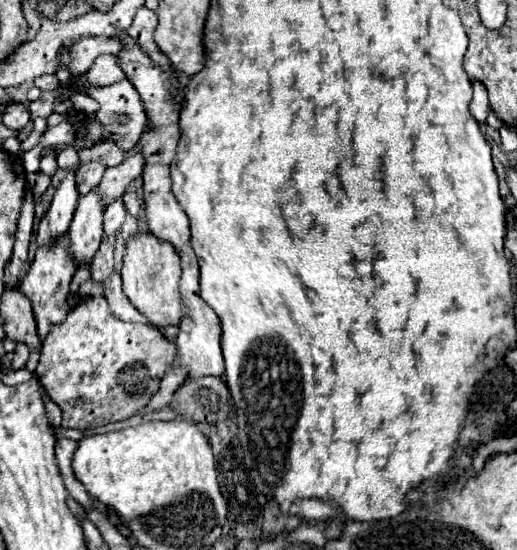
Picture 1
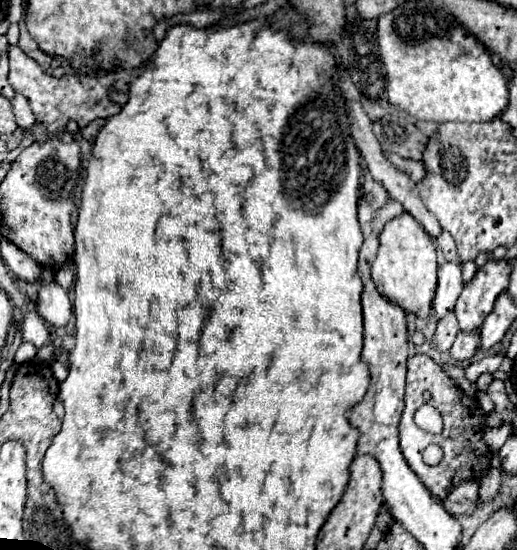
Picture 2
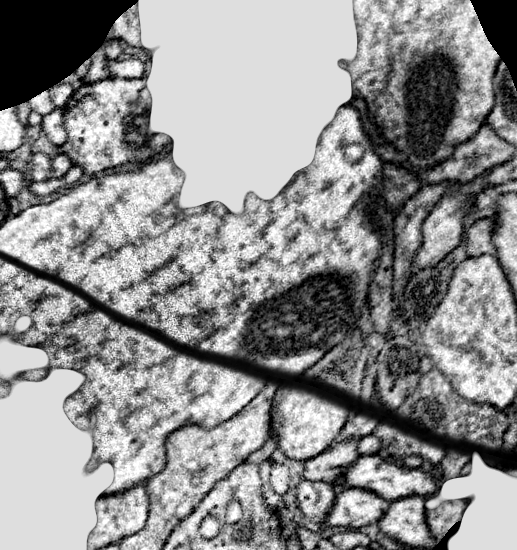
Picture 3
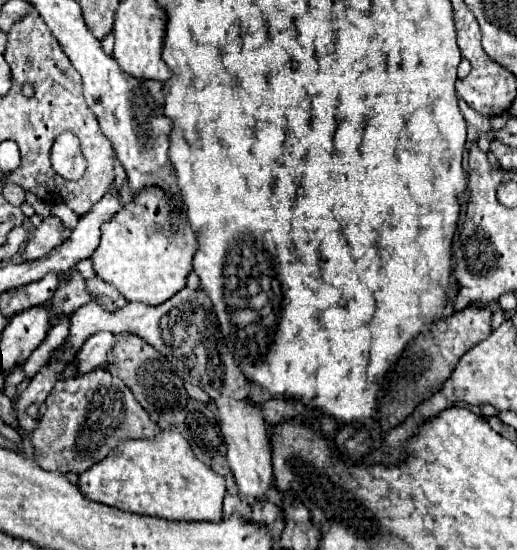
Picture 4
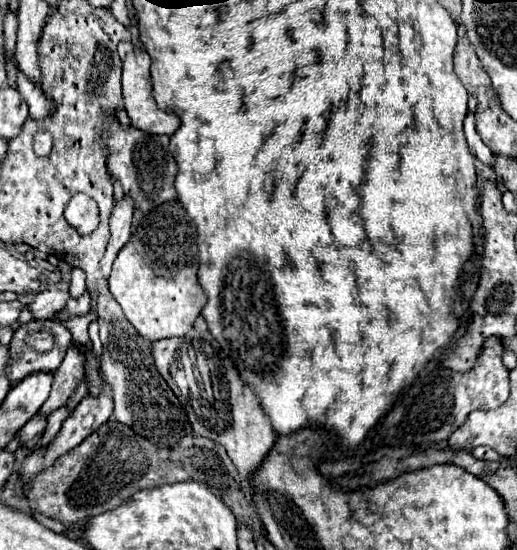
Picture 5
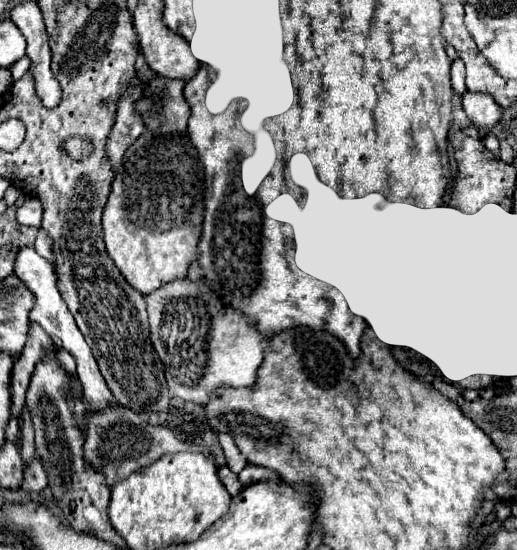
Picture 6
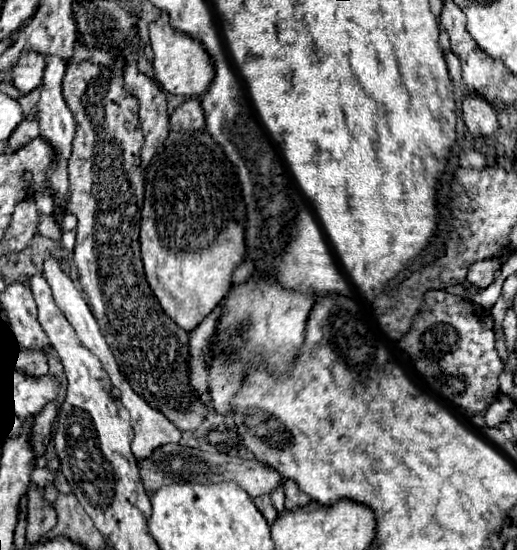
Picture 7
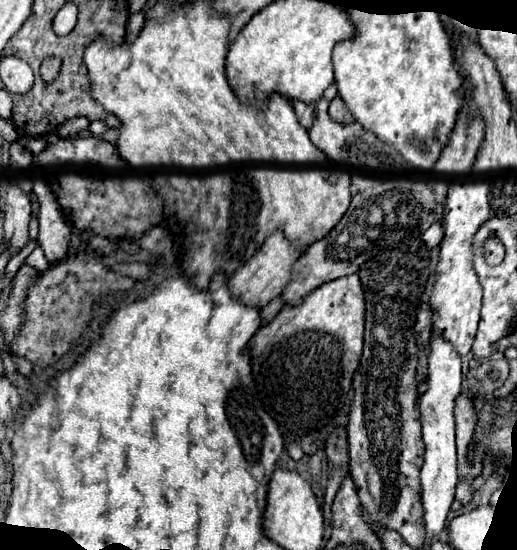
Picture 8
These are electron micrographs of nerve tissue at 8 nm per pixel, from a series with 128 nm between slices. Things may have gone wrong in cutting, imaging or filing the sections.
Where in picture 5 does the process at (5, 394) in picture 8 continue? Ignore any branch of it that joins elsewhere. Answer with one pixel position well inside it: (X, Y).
(508, 170)

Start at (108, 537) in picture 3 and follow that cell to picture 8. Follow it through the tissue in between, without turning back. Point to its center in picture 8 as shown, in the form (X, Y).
(293, 518)

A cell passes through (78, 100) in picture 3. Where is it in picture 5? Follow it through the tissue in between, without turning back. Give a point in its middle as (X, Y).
(509, 289)

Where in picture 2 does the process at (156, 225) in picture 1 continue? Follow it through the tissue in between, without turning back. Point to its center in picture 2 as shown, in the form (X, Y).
(385, 345)

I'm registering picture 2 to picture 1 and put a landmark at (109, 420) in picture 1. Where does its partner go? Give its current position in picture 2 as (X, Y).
(477, 138)

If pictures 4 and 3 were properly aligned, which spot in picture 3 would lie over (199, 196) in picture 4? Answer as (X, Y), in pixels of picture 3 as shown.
(219, 390)

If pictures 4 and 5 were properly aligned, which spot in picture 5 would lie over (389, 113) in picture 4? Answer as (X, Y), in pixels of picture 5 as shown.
(400, 157)

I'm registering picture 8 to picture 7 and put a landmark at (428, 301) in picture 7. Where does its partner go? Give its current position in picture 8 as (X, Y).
(113, 215)

